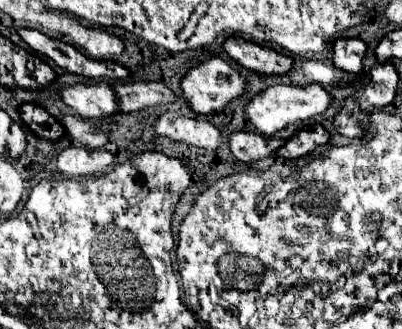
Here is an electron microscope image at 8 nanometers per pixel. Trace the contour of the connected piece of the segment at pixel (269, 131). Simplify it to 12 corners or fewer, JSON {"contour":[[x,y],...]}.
{"contour":[[272,85],[244,115],[272,137],[328,109],[320,85]]}

